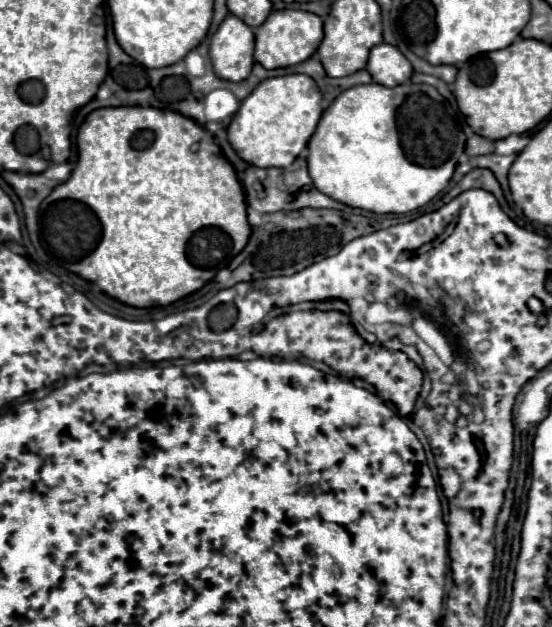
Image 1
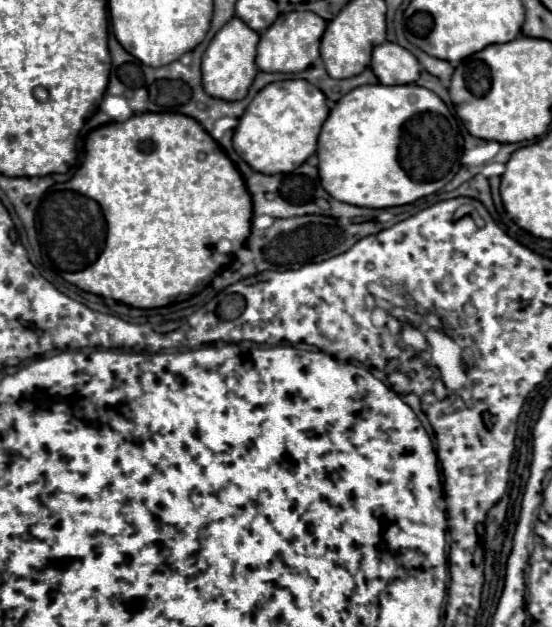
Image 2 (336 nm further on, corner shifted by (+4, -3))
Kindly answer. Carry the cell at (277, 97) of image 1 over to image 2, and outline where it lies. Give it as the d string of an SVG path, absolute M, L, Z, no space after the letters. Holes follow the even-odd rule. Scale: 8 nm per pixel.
M288 79L266 85L246 107L234 131L234 151L254 169L266 175L292 173L314 151L316 139L328 117L324 93L304 79Z

